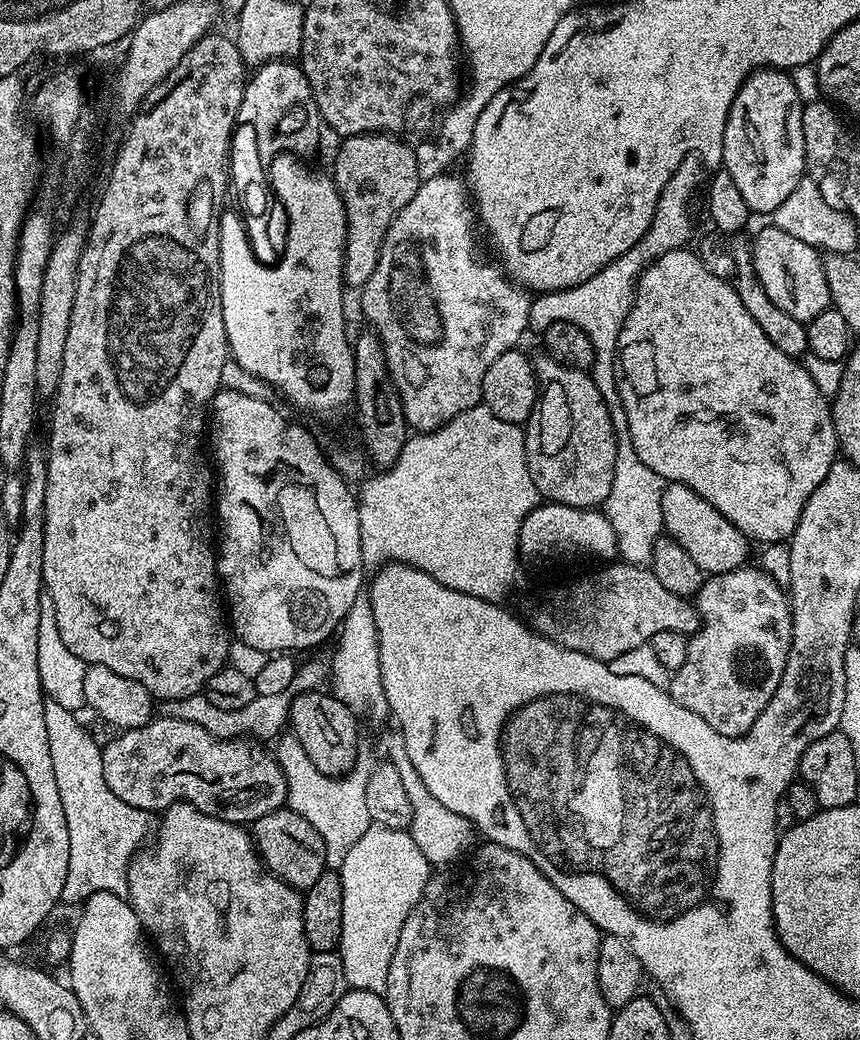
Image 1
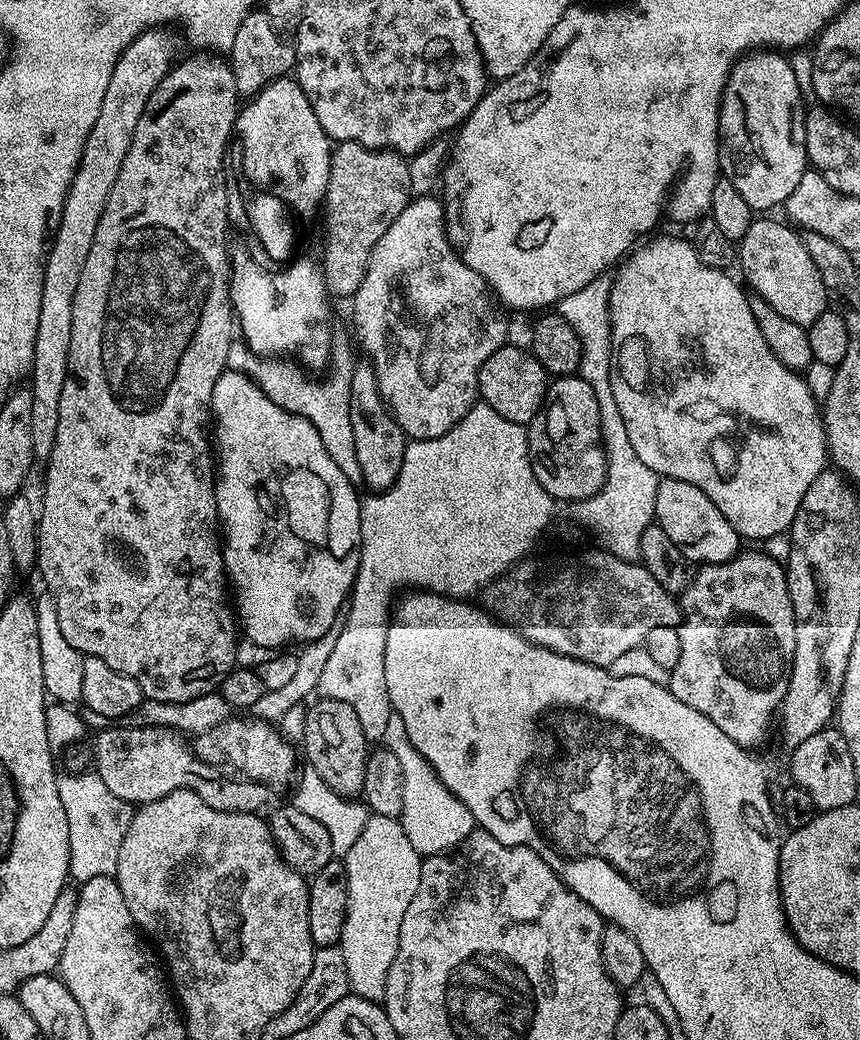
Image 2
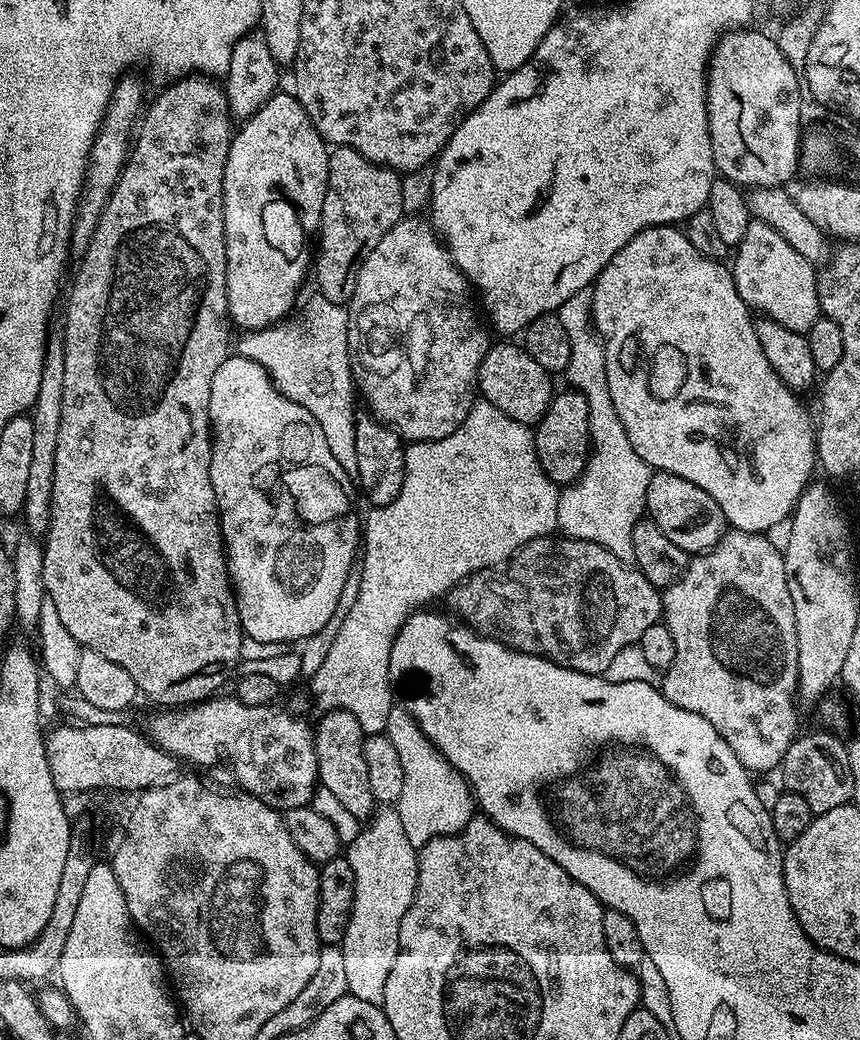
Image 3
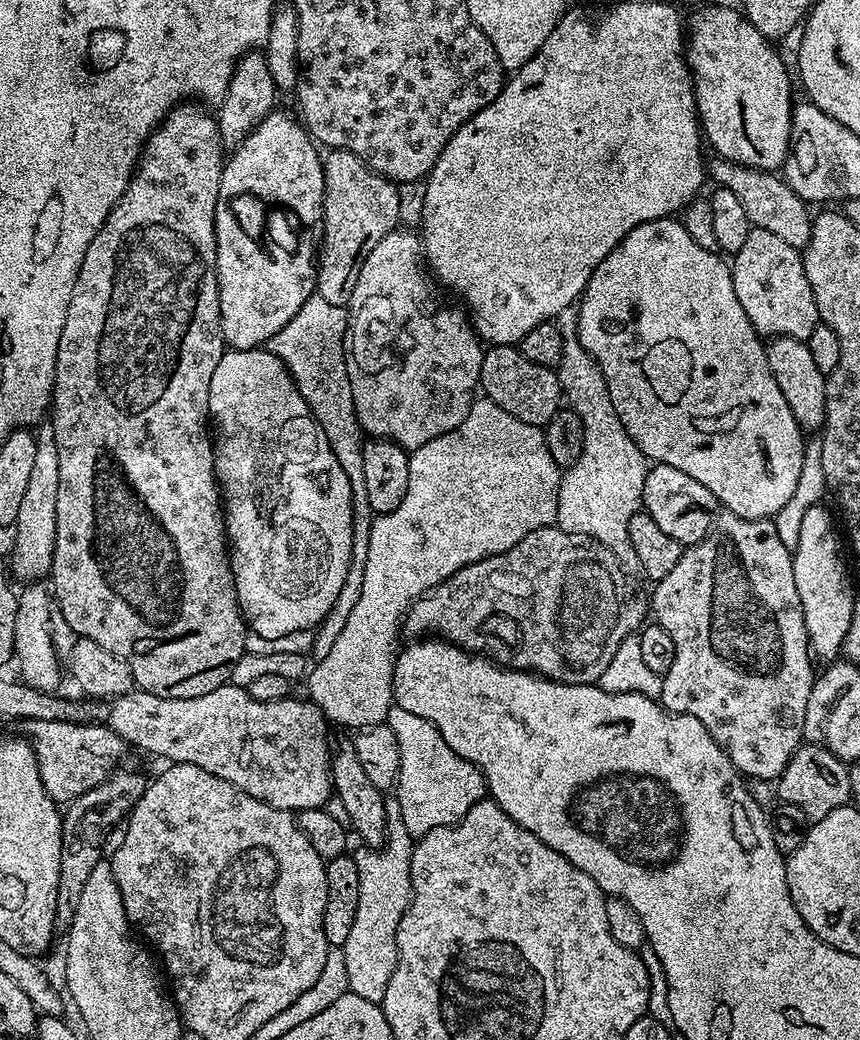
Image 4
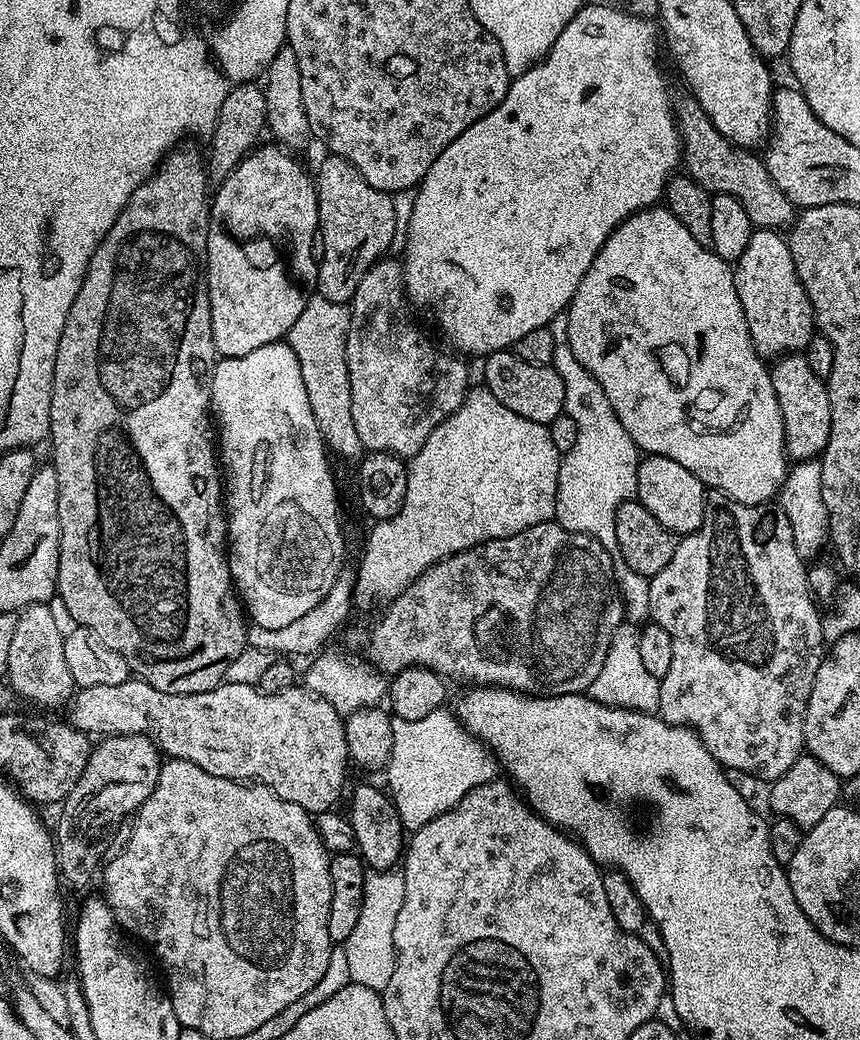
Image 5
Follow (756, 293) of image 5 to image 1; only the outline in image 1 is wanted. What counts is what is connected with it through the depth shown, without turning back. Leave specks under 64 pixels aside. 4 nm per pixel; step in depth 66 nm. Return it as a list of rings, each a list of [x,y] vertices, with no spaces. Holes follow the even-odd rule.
[[[767,227],[750,240],[754,270],[758,274],[758,282],[762,282],[762,290],[766,290],[766,294],[770,294],[770,302],[774,302],[774,306],[782,306],[790,318],[805,322],[818,318],[818,314],[832,303],[830,286],[826,286],[824,256],[819,248],[786,234],[786,230]]]

